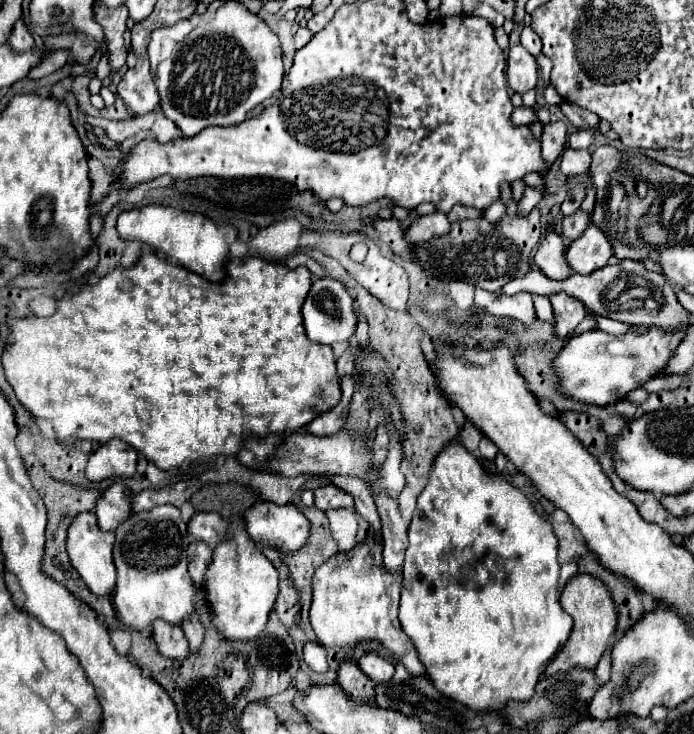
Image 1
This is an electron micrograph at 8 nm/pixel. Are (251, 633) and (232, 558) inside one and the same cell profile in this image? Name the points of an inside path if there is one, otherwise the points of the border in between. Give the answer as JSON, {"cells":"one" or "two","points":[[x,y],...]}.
{"cells":"one","points":[[253,628],[261,601],[238,579]]}

